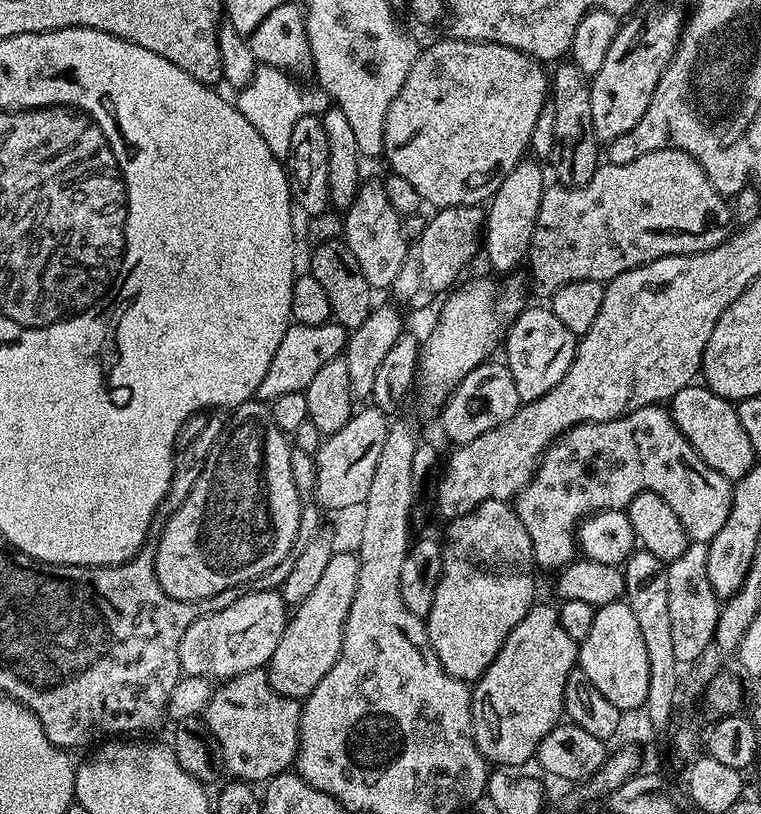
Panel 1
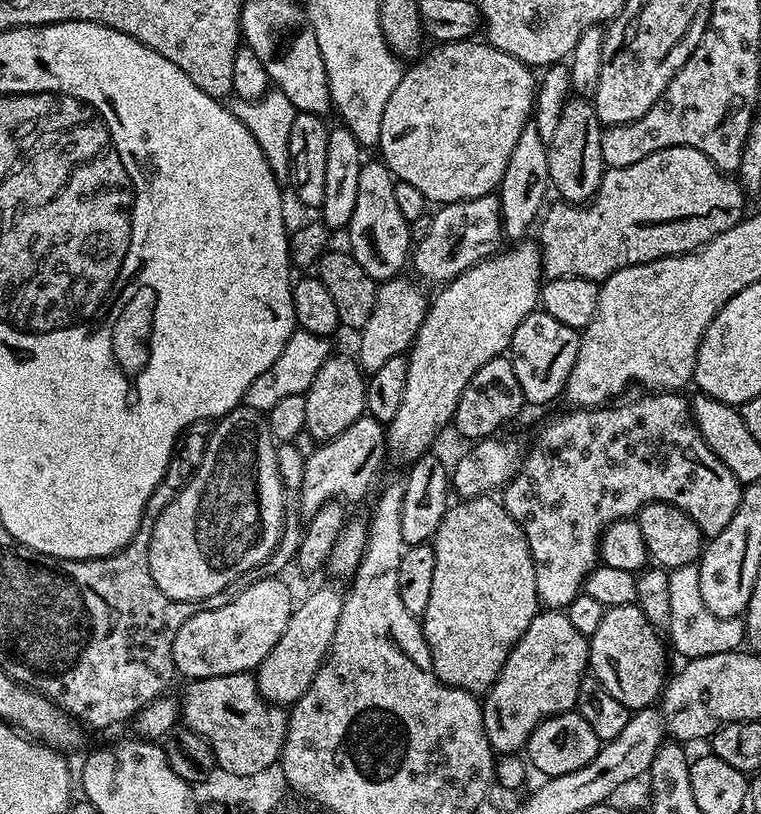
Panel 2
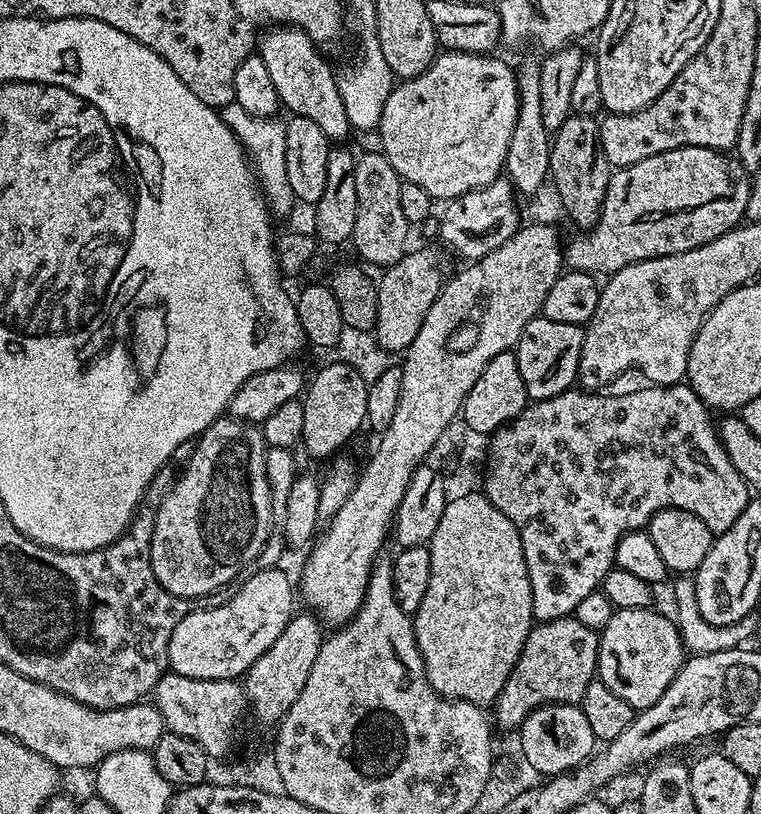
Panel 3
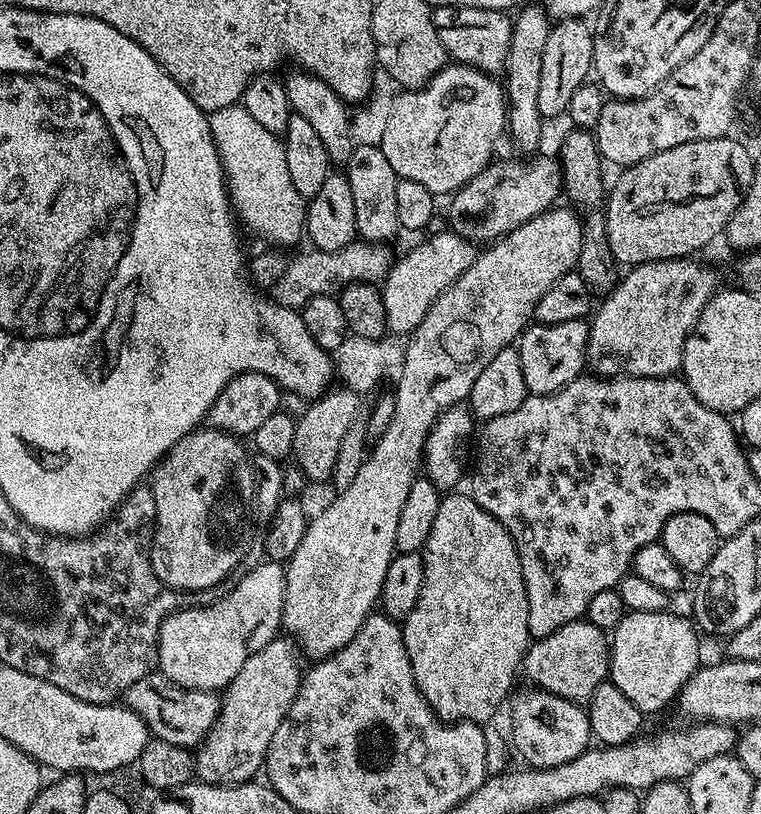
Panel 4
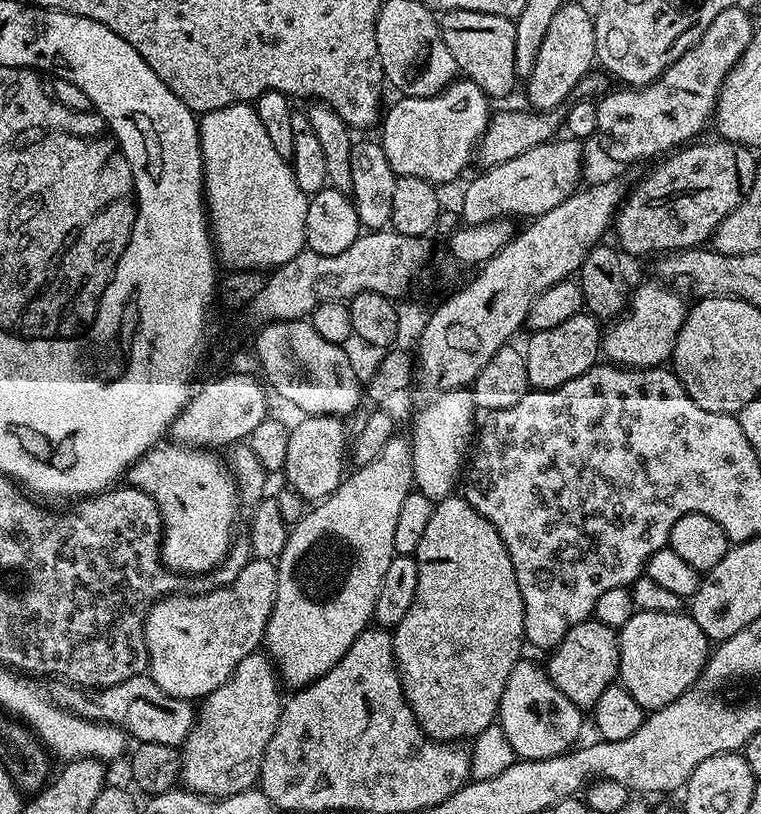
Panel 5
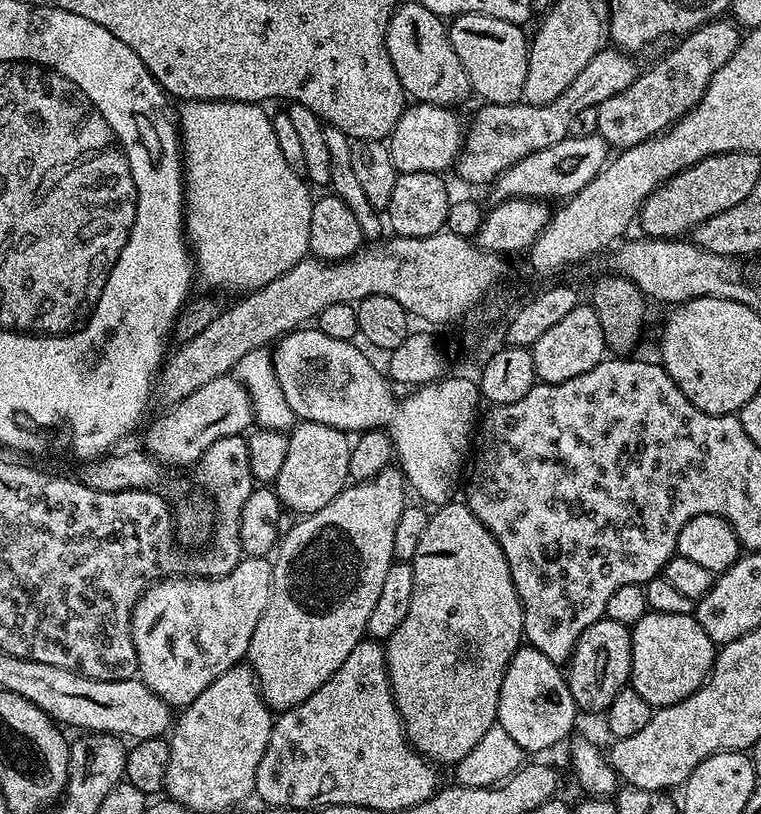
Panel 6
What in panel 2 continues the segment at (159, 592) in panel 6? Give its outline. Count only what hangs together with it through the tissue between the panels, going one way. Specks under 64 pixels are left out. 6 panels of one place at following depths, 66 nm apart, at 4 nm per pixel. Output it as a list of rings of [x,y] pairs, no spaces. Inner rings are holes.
[[[271,576],[262,578],[262,582],[254,582],[254,586],[246,586],[234,602],[226,602],[226,606],[206,610],[197,610],[186,622],[182,622],[182,630],[174,638],[174,662],[177,673],[188,676],[189,681],[221,676],[222,674],[238,674],[252,672],[270,654],[272,647],[282,638],[286,626],[292,617],[294,599],[284,578]]]

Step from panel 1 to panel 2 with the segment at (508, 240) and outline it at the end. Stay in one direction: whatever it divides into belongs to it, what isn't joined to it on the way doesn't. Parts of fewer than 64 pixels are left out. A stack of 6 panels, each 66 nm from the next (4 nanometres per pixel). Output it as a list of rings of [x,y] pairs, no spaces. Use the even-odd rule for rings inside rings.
[[[530,122],[522,130],[522,134],[518,134],[518,142],[514,142],[514,151],[510,154],[510,162],[506,162],[506,174],[502,174],[498,189],[502,230],[504,236],[510,238],[509,241],[519,242],[529,235],[531,228],[533,231],[545,207],[544,199],[548,192],[550,196],[551,182],[547,143],[542,134],[538,134],[535,123]]]

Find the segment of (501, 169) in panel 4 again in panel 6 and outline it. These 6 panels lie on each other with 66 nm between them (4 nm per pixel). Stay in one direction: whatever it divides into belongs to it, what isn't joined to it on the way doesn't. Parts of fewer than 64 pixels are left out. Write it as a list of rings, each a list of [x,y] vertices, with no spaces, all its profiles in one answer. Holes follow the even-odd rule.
[[[569,134],[562,142],[554,142],[554,146],[546,146],[546,150],[538,150],[538,154],[530,154],[522,158],[522,162],[514,162],[510,170],[506,170],[494,181],[497,201],[502,200],[543,200],[545,202],[563,201],[578,194],[582,186],[589,184],[610,159],[608,143],[601,136],[573,136]]]

